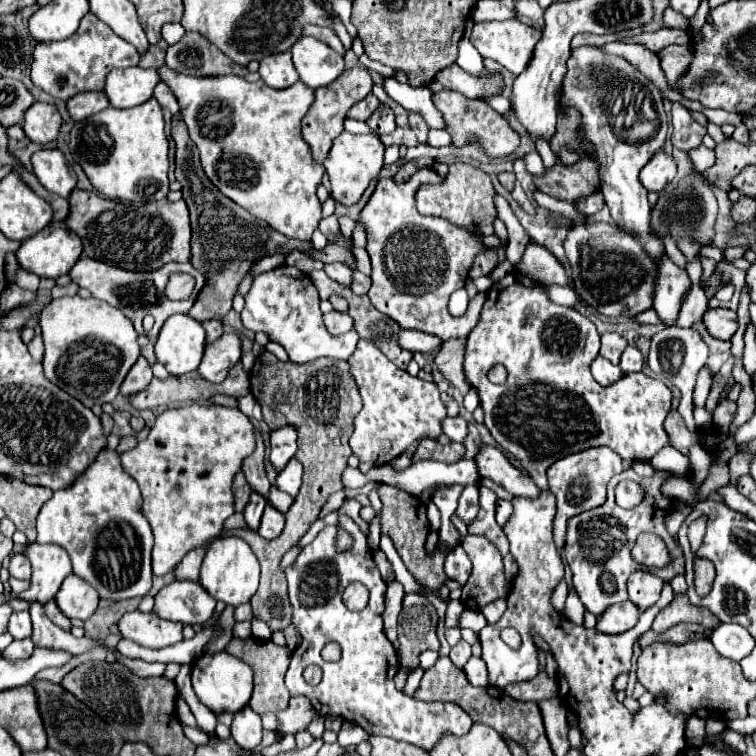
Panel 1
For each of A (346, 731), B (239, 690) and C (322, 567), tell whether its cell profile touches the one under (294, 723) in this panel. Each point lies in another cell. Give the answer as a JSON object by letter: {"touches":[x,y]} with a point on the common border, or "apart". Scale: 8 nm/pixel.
{"A":"apart","B":"apart","C":{"touches":[311,703]}}

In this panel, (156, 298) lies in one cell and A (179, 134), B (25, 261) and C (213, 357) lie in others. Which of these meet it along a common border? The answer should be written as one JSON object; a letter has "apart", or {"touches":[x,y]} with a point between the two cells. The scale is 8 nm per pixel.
{"A":{"touches":[201,288]},"B":{"touches":[74,263]},"C":"apart"}

